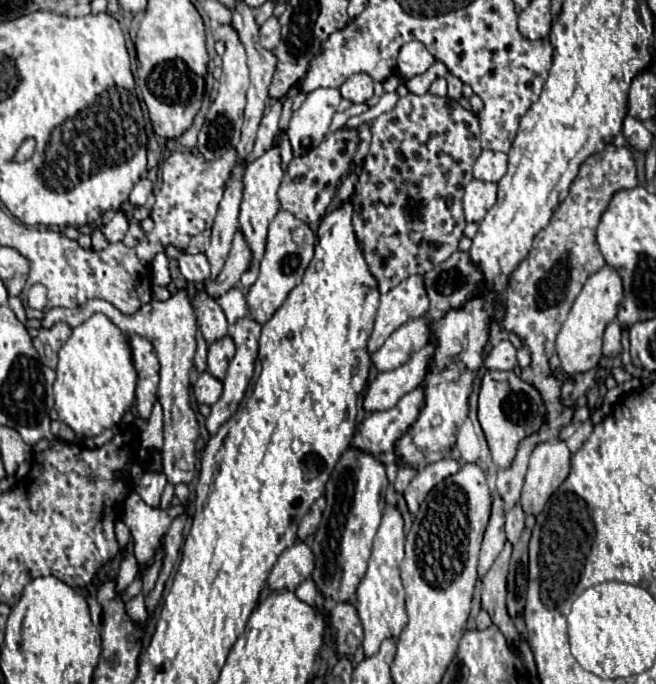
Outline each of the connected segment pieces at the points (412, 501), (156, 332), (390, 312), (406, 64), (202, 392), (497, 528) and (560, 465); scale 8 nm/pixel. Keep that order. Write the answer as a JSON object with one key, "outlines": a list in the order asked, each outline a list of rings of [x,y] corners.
{"outlines":[[[[442,459],[442,461],[436,461],[432,465],[428,465],[420,473],[416,473],[416,477],[410,481],[410,485],[404,491],[404,499],[406,499],[410,515],[414,515],[418,511],[420,503],[424,501],[424,497],[428,495],[428,491],[436,483],[440,483],[448,475],[454,475],[458,469],[460,469],[458,461],[454,461],[454,459]]],[[[180,289],[176,295],[172,295],[168,301],[150,301],[140,307],[140,311],[132,317],[120,313],[116,307],[102,299],[90,299],[86,305],[76,309],[48,309],[48,313],[42,319],[42,327],[52,327],[54,323],[62,321],[70,327],[78,327],[84,323],[92,313],[104,313],[108,319],[114,321],[124,333],[138,333],[152,341],[158,361],[160,361],[160,385],[158,385],[158,401],[164,407],[164,447],[162,447],[162,465],[164,475],[168,483],[190,483],[196,473],[196,455],[194,455],[194,443],[198,437],[198,421],[194,415],[194,409],[190,407],[190,379],[188,373],[192,369],[194,353],[196,353],[196,331],[198,321],[194,315],[194,307],[190,299],[186,297],[186,291]]],[[[412,275],[400,285],[380,297],[380,307],[374,323],[374,331],[368,339],[368,351],[374,353],[392,331],[400,325],[422,317],[428,311],[428,297],[424,291],[422,275]]],[[[410,41],[402,45],[398,55],[398,69],[406,79],[424,73],[432,63],[434,63],[434,57],[420,41]]],[[[204,371],[200,373],[192,391],[198,405],[214,405],[222,395],[222,383],[216,377],[212,377],[208,371]]],[[[494,497],[492,501],[492,515],[490,515],[490,523],[482,541],[482,549],[480,549],[480,565],[478,565],[478,579],[482,579],[490,565],[494,563],[494,559],[498,557],[498,553],[502,551],[504,543],[506,543],[506,535],[504,535],[504,509],[502,509],[502,499]]],[[[564,441],[538,443],[530,455],[520,505],[526,515],[538,515],[550,495],[570,473],[570,451]]]]}

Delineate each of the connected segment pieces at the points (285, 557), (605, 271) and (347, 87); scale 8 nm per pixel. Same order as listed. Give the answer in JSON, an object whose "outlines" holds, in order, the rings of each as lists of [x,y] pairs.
{"outlines":[[[[298,541],[278,557],[276,565],[272,567],[266,579],[266,585],[270,591],[278,589],[294,591],[302,581],[310,577],[312,569],[314,569],[314,555],[306,543]]],[[[602,267],[598,273],[590,275],[580,295],[576,297],[568,319],[564,321],[556,337],[556,353],[560,357],[560,369],[574,377],[576,373],[586,373],[600,363],[602,357],[602,333],[608,321],[618,313],[618,303],[622,301],[622,279],[612,267]]],[[[358,73],[346,79],[346,83],[340,87],[340,95],[352,103],[366,103],[374,91],[374,81],[366,73]]]]}

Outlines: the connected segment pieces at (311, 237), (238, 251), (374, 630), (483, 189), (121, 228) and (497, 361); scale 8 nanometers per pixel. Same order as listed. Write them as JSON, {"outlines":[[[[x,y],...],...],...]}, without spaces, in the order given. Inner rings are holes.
{"outlines":[[[[280,211],[272,219],[268,227],[268,243],[266,243],[264,259],[260,263],[258,281],[246,293],[246,303],[254,321],[264,325],[274,315],[274,311],[284,303],[288,293],[300,283],[300,277],[304,275],[314,255],[314,241],[316,241],[316,235],[312,233],[312,229],[304,221],[298,221],[292,213]],[[260,313],[262,313],[262,319],[260,319]]],[[[238,231],[238,233],[234,235],[234,243],[232,243],[230,255],[228,255],[228,259],[226,259],[226,263],[224,263],[224,269],[220,271],[220,275],[218,275],[216,279],[206,281],[202,291],[206,291],[208,297],[218,299],[222,293],[226,293],[228,289],[232,289],[232,287],[238,283],[240,275],[248,269],[250,259],[252,259],[252,251],[248,249],[242,233]]],[[[386,507],[380,529],[374,537],[368,571],[358,585],[358,599],[356,599],[358,617],[364,627],[362,647],[364,647],[366,657],[378,653],[380,643],[384,639],[390,639],[390,637],[398,639],[400,631],[404,629],[408,621],[406,609],[404,609],[404,587],[400,581],[400,569],[398,569],[398,557],[396,557],[398,549],[404,549],[404,521],[396,507]]],[[[472,179],[464,193],[464,213],[468,223],[480,223],[496,203],[496,185]]],[[[118,211],[118,213],[112,217],[112,221],[110,221],[108,225],[104,225],[104,229],[102,229],[102,233],[106,235],[106,239],[108,239],[110,243],[122,241],[124,235],[126,235],[126,231],[128,231],[128,217],[126,217],[122,211]]],[[[502,341],[484,359],[484,365],[486,365],[486,369],[500,369],[500,371],[514,369],[516,367],[516,349],[512,347],[510,341]]]]}

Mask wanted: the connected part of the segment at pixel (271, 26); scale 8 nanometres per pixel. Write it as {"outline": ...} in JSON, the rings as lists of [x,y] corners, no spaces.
{"outline":[[[270,17],[262,27],[260,27],[260,43],[264,49],[272,51],[280,41],[280,23],[278,17]]]}

